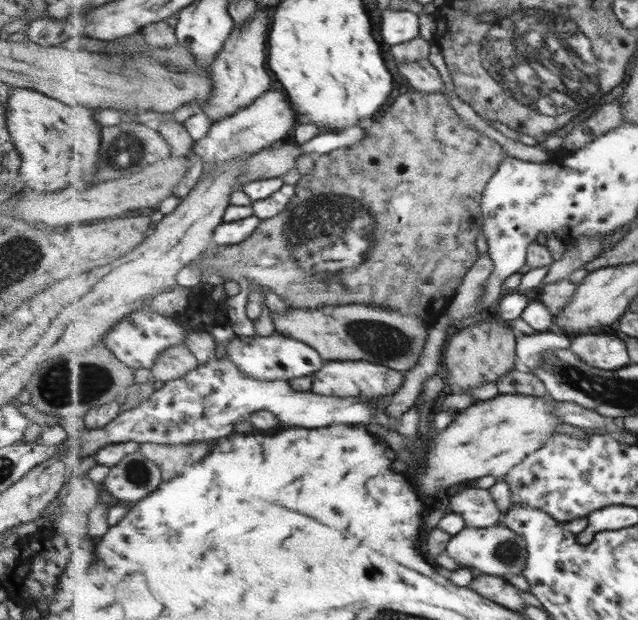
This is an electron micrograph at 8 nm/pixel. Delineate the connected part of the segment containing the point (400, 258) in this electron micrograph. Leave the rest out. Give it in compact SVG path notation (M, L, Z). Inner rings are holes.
M413 88L398 96L386 112L382 112L382 116L378 116L365 129L365 137L359 143L345 146L345 148L347 150L345 156L347 157L341 160L336 160L326 154L330 160L326 177L315 178L310 173L301 176L297 183L294 184L296 194L286 204L286 208L280 214L277 214L276 217L262 221L256 232L248 240L240 244L222 245L221 250L217 254L213 254L209 258L202 257L202 259L193 261L192 265L200 267L205 276L214 273L219 275L225 274L227 275L227 277L224 277L226 280L234 279L236 281L241 276L245 277L249 282L254 282L265 288L266 291L278 294L280 298L284 298L291 310L314 310L323 307L361 304L364 306L385 307L386 310L400 310L402 314L417 315L418 318L424 319L430 328L438 326L438 320L450 311L450 304L454 302L459 286L463 285L464 277L479 259L480 252L477 240L480 234L482 234L483 214L481 212L481 204L483 193L489 184L489 180L497 173L502 161L506 160L508 155L502 151L502 146L498 142L490 140L490 138L482 135L482 133L478 133L464 120L461 120L460 116L457 116L456 112L452 109L448 97L445 97L444 94L441 92L426 93ZM315 179L320 180L324 186L312 189L310 182ZM376 222L380 224L380 228L376 230L376 236L374 236ZM370 266L374 266L374 270L378 270L378 266L382 266L382 273L374 274L374 278L370 278L370 282L366 282L366 274L370 274Z

